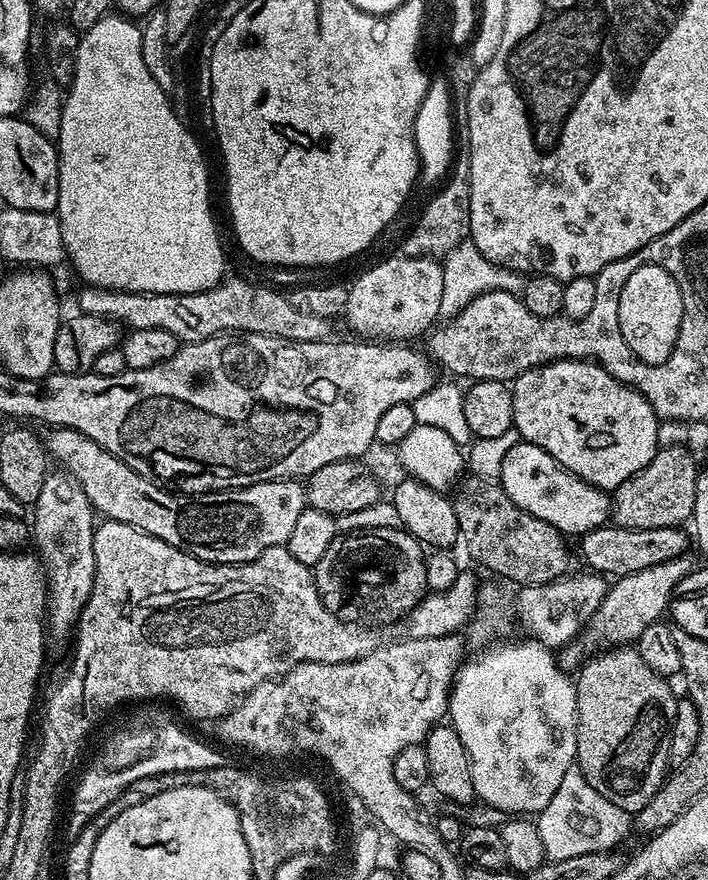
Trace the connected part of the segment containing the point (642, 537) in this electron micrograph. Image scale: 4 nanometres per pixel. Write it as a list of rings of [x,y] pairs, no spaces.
[[[605,526],[584,533],[579,537],[578,544],[580,544],[580,556],[584,559],[585,569],[605,578],[619,578],[685,555],[690,548],[690,536],[683,527],[634,530]]]

